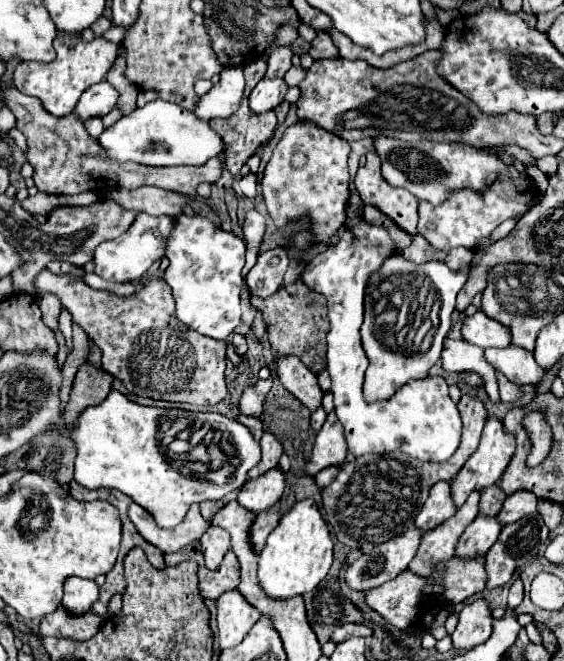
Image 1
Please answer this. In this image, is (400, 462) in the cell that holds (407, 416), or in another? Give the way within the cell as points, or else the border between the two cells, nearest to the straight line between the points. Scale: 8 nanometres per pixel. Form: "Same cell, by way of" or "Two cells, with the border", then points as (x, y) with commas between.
Two cells, with the border (349, 457), (388, 454), (389, 452), (400, 450), (413, 458), (417, 458), (417, 460), (439, 463), (448, 460), (458, 447)

